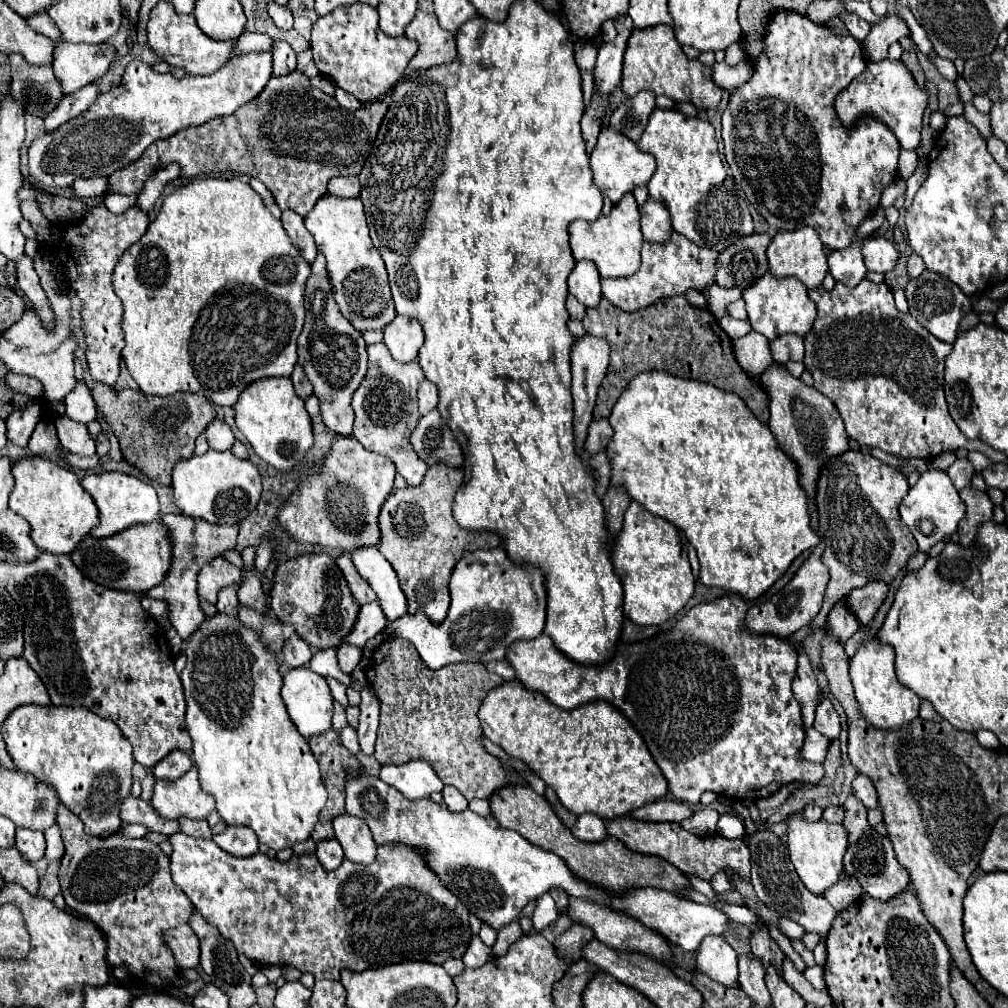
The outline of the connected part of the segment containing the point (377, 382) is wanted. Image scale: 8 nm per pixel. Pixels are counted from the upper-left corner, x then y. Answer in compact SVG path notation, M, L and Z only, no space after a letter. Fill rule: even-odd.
M377 343L377 345L369 345L367 347L367 353L369 353L369 371L361 383L361 387L355 391L353 395L353 409L355 409L355 425L353 425L353 437L369 451L373 453L379 453L379 455L385 455L389 457L395 465L397 465L397 471L405 477L407 485L411 487L419 487L423 477L425 477L425 471L427 471L427 465L423 461L419 461L419 457L415 455L411 443L409 443L409 437L413 433L413 429L417 427L417 421L419 421L419 413L417 413L417 387L419 383L425 379L419 363L409 363L409 365L401 365L397 361L393 361L391 353L387 351L385 343Z

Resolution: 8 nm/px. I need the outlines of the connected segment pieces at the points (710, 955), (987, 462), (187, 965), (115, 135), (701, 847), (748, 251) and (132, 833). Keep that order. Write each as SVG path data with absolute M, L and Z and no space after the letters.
M705 937L703 945L699 945L697 971L729 989L739 985L737 953L721 937Z
M971 451L971 453L969 453L969 461L971 461L971 465L973 465L973 469L975 469L977 473L981 473L981 471L985 471L987 467L993 465L993 461L991 461L989 457L985 457L983 453L979 453L979 451Z
M189 925L167 929L167 933L163 933L163 943L171 949L181 969L191 969L199 965L199 939Z
M245 53L231 59L213 75L185 75L177 79L173 75L155 73L149 65L141 61L131 61L123 73L121 85L103 93L87 111L79 117L67 121L51 133L39 135L29 147L29 175L45 189L67 189L79 177L109 177L113 171L137 161L141 153L157 139L167 139L189 125L203 125L205 121L221 115L231 115L237 107L255 99L273 75L269 53Z
M619 817L619 819L607 821L607 831L609 835L623 841L631 851L663 857L665 861L671 861L671 865L675 865L685 875L695 875L711 883L715 873L731 869L741 879L749 881L749 869L751 869L749 849L743 839L727 839L719 833L693 835L685 831L679 823L647 823L647 821L637 821L631 817Z
M767 233L739 239L719 253L715 261L715 283L723 289L747 289L767 273L765 249L771 243Z
M125 824L119 828L119 832L128 838L142 838L148 833L148 829L141 824Z

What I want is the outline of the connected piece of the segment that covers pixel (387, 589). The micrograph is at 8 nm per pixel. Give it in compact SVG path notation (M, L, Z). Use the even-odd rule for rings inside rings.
M361 547L351 551L357 573L371 585L377 601L389 621L395 621L407 613L407 601L401 593L397 575L389 561L377 551L377 547Z

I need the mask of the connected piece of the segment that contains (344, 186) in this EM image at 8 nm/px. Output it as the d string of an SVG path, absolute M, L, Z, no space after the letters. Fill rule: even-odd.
M355 175L351 177L333 177L329 181L329 193L331 195L339 195L339 197L357 197L361 187L359 187L359 179Z

